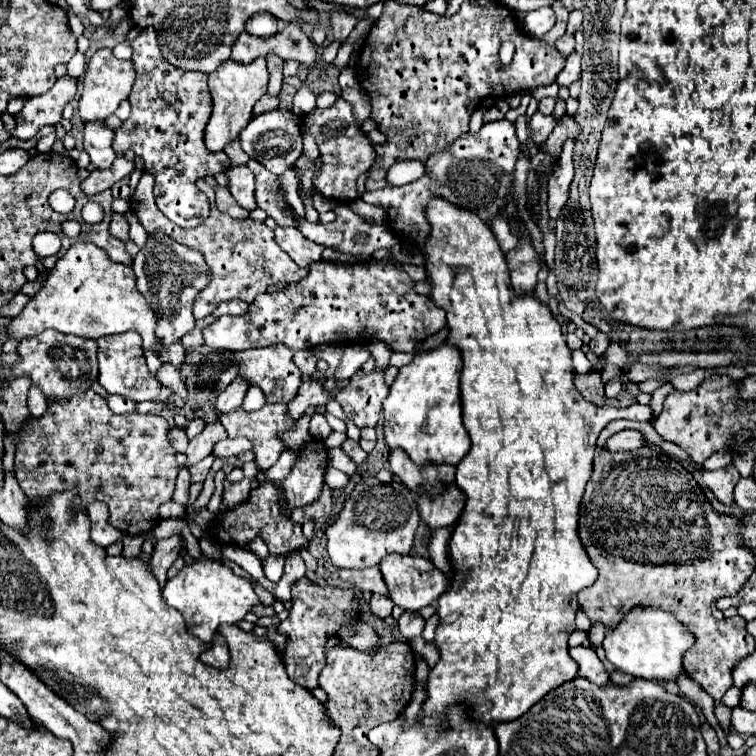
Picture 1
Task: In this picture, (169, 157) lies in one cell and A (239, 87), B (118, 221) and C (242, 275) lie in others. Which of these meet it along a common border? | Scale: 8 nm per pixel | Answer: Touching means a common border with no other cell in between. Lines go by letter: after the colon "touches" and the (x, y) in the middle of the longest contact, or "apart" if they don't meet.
A: touches (209, 118)
B: apart
C: touches (170, 219)

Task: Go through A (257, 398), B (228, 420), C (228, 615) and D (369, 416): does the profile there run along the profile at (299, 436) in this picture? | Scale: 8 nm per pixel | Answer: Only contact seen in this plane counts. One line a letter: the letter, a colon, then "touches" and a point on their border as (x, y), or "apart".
A: apart
B: touches (285, 432)
C: apart
D: apart

